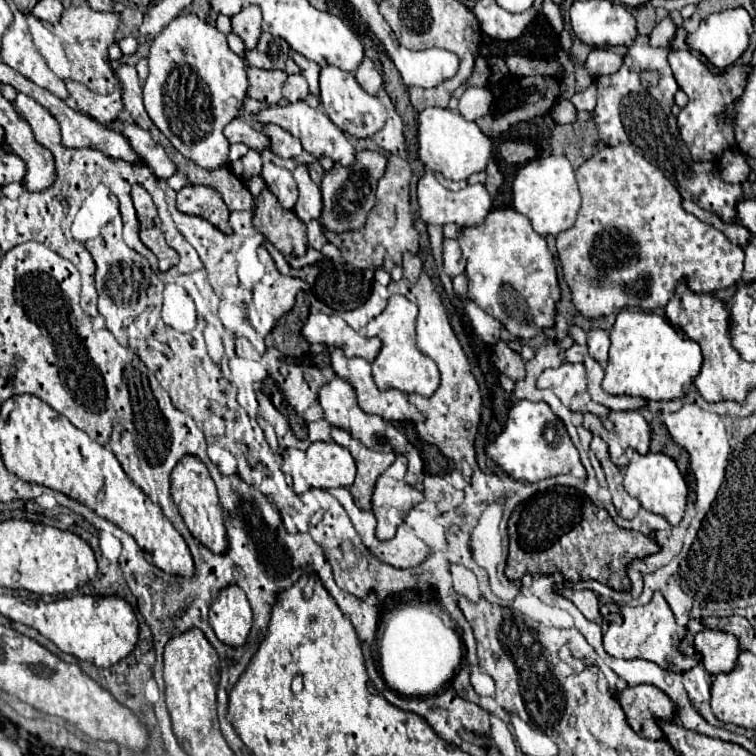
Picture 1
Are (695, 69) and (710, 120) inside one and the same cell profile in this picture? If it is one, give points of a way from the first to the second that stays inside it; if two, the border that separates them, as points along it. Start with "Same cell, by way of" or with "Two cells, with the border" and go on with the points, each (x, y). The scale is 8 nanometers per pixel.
Same cell, by way of (701, 95)

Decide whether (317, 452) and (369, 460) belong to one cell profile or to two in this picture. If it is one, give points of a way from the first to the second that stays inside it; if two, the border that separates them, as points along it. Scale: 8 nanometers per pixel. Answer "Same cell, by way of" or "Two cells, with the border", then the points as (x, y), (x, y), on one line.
Two cells, with the border (332, 440), (349, 449), (355, 460), (355, 482), (349, 488)

